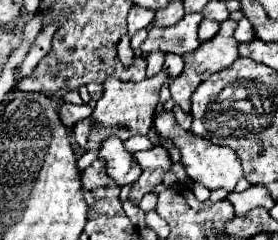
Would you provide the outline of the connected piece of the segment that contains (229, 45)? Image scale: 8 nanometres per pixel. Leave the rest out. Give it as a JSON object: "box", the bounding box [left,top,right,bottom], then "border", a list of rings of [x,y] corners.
{"box":[170,19,238,111],"border":[[[228,19],[220,23],[220,31],[212,39],[202,41],[196,51],[182,55],[184,71],[170,83],[172,99],[182,107],[182,111],[190,111],[190,97],[206,77],[238,59],[238,41],[232,37],[234,29],[236,21]]]}

